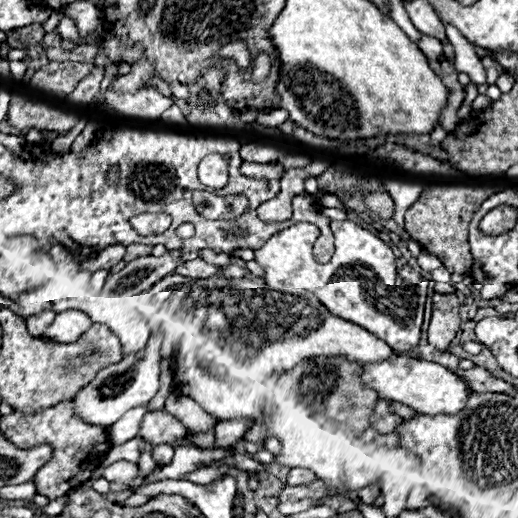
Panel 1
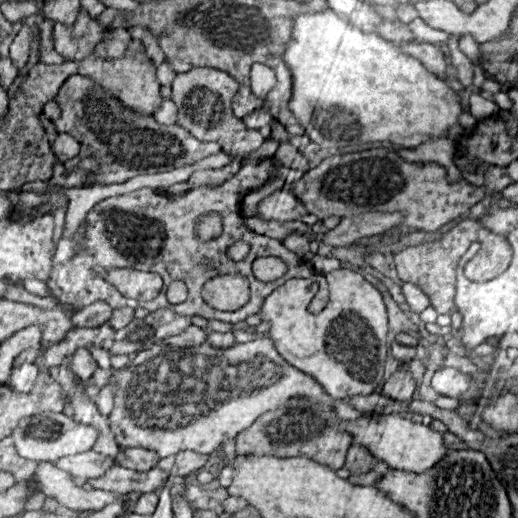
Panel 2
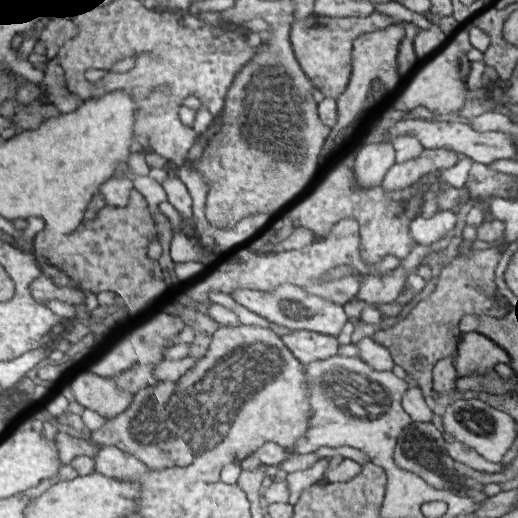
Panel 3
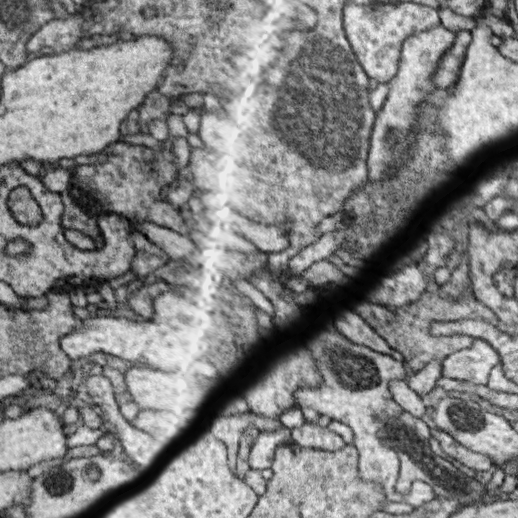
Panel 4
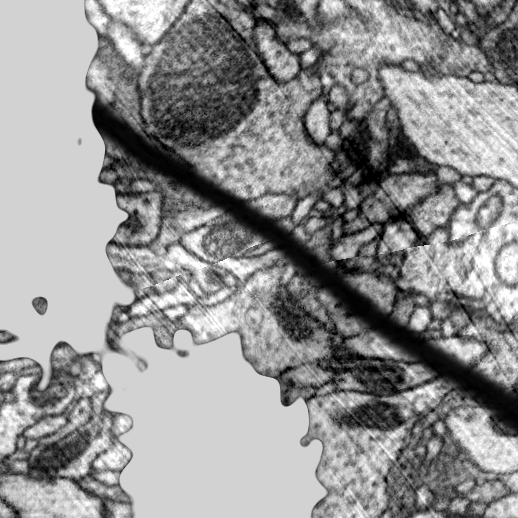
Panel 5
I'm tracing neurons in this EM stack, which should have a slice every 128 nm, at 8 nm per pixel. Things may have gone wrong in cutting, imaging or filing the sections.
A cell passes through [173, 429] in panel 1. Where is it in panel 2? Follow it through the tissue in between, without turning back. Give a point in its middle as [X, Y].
[88, 464]

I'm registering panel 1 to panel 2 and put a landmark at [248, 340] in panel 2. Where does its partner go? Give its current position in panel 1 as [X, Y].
[252, 275]

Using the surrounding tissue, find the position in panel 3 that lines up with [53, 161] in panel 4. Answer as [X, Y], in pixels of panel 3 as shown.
[18, 225]

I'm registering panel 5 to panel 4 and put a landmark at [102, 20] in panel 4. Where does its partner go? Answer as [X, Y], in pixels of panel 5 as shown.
[427, 44]

